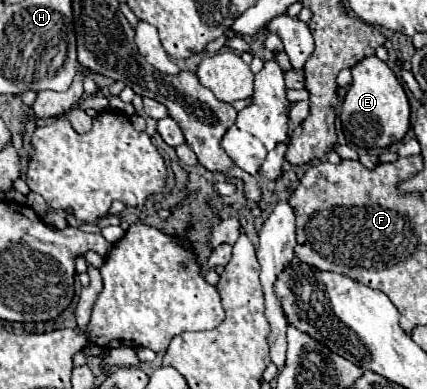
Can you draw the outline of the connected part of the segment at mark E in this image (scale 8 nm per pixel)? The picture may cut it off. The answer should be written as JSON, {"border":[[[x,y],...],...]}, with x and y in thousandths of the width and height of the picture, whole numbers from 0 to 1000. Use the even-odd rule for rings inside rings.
{"border":[[[878,141],[841,157],[827,177],[827,213],[799,275],[799,316],[813,362],[850,383],[897,383],[930,368],[958,337],[958,260],[925,188]]]}

